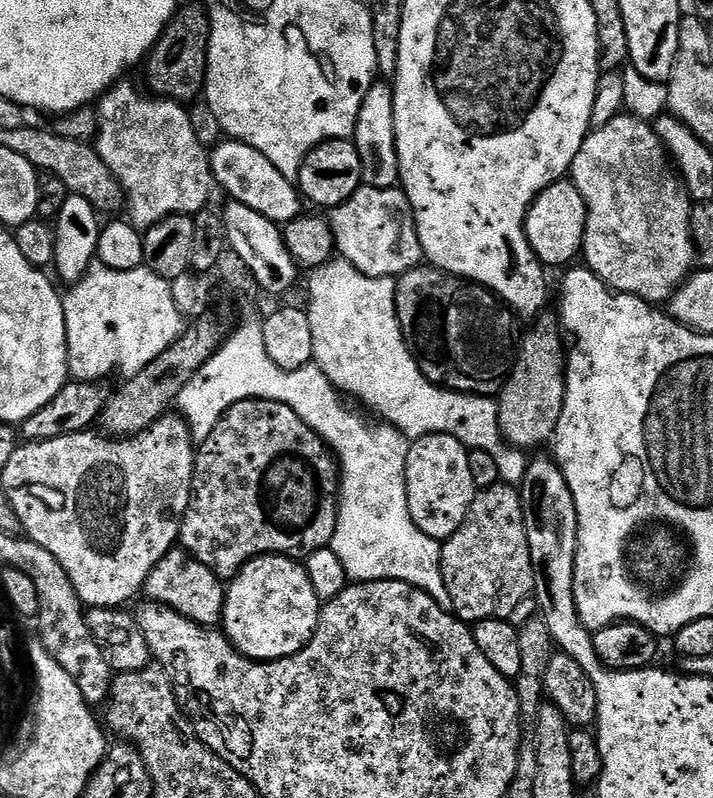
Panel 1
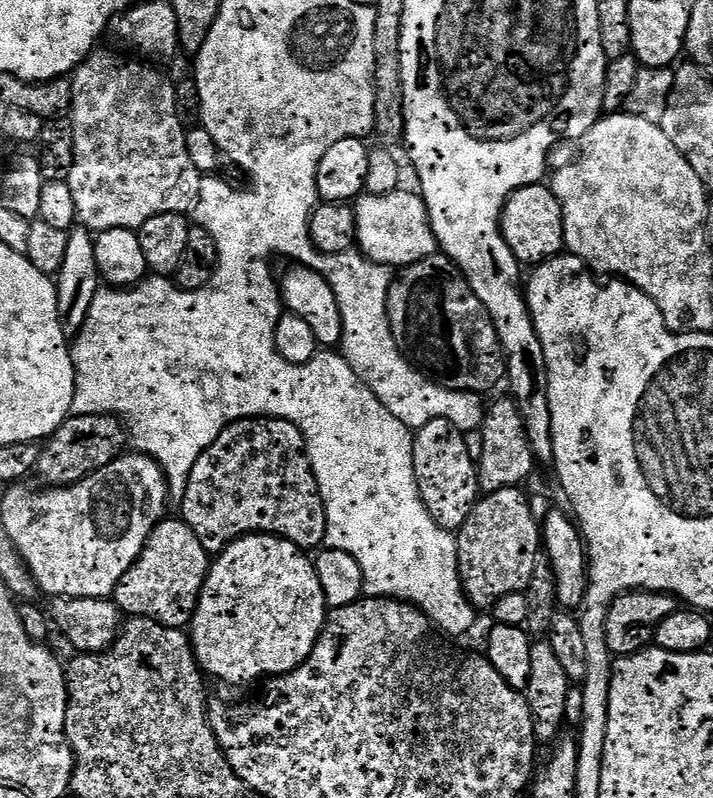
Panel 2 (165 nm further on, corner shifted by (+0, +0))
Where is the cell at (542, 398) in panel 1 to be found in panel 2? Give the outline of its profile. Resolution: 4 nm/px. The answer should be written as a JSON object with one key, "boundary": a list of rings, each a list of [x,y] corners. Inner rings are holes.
{"boundary":[[[505,398],[496,400],[493,404],[491,401],[487,405],[479,434],[482,438],[482,458],[478,462],[481,493],[487,494],[523,485],[534,471],[534,457],[528,431],[515,400]]]}

